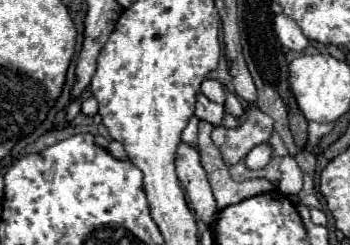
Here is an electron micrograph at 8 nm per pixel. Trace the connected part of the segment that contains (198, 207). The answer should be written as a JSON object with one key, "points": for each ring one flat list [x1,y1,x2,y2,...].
{"points":[[179,143,177,147,177,159,175,159,175,171,179,181,183,183,197,217,211,225,215,221,215,213,219,211,215,205,215,197,211,193,205,169,201,167,199,151,187,143]]}

